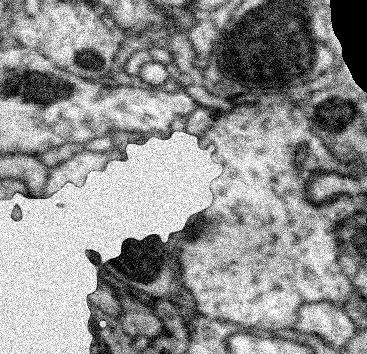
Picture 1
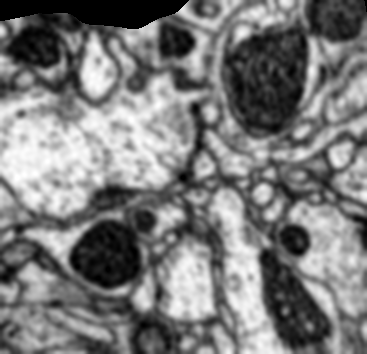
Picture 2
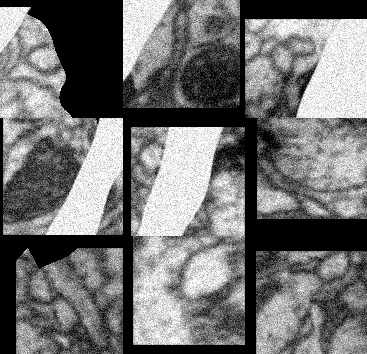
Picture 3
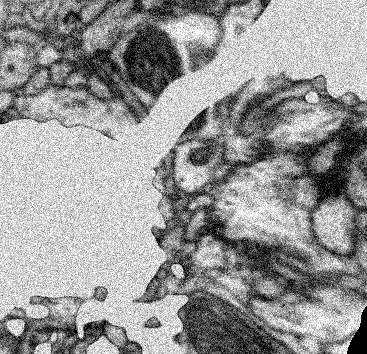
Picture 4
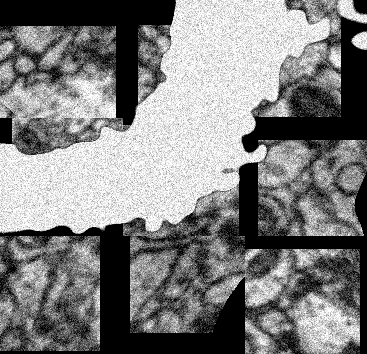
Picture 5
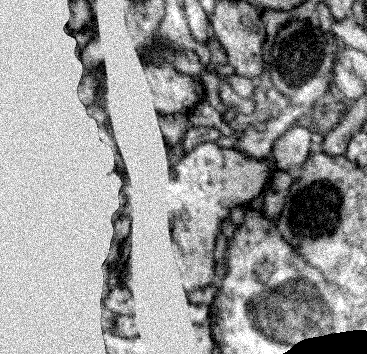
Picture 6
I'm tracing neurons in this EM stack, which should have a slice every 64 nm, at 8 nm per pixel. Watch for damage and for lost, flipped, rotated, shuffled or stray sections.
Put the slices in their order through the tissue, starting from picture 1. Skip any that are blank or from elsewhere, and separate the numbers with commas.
1, 2, 3, 4, 5, 6

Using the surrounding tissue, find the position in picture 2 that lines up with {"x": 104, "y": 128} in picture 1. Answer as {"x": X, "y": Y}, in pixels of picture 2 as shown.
{"x": 224, "y": 256}

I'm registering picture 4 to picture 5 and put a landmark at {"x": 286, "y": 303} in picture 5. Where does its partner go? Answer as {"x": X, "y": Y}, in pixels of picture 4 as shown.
{"x": 217, "y": 183}

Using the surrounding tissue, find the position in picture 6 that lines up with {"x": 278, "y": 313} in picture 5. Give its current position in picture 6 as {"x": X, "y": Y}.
{"x": 169, "y": 125}

